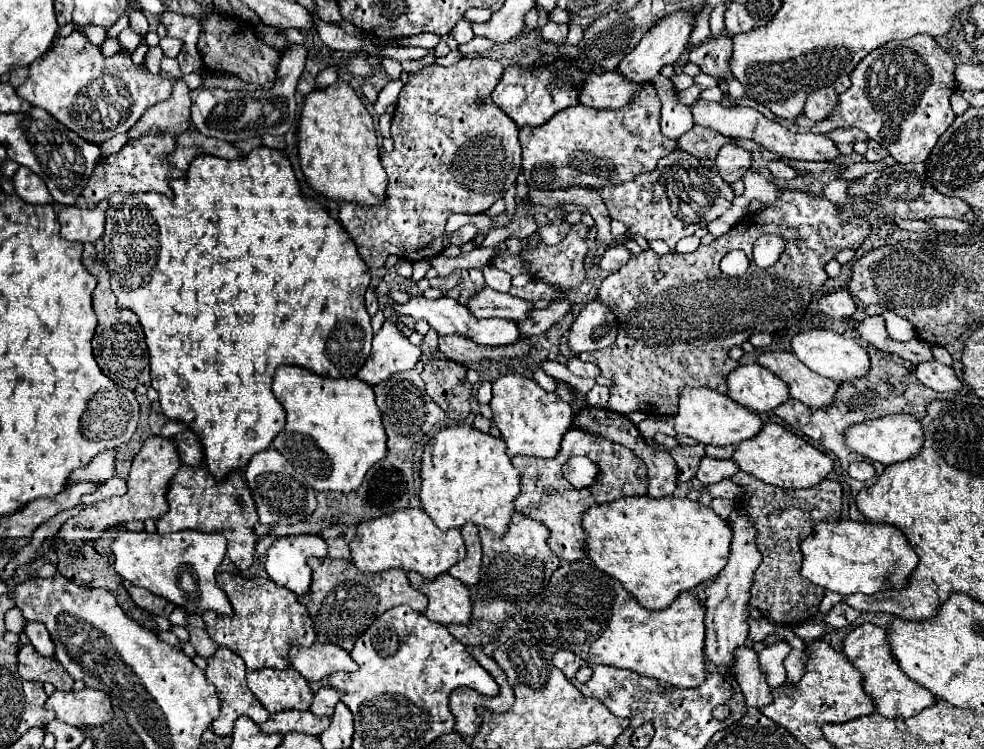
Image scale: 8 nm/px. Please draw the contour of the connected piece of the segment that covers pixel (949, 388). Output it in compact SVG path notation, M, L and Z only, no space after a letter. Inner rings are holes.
M937 360L917 364L917 378L935 392L955 392L961 388L961 380L955 376L953 368Z

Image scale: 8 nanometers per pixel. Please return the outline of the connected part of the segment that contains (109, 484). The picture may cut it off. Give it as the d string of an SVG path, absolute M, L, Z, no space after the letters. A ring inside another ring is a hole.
M117 474L105 482L101 482L97 486L97 490L91 494L91 496L85 496L83 498L83 504L93 504L93 502L101 502L101 500L107 500L111 496L121 496L127 492L127 486L125 486L125 480L119 478Z

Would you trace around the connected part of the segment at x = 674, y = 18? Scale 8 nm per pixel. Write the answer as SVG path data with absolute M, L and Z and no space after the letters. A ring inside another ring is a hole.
M681 10L681 12L673 12L669 16L659 18L657 24L653 28L649 28L647 34L643 34L639 44L627 56L623 56L623 60L619 64L619 72L623 72L623 76L633 82L655 80L661 66L675 64L679 60L679 56L683 54L683 50L687 50L689 36L695 28L695 20L699 14L701 14L701 10Z

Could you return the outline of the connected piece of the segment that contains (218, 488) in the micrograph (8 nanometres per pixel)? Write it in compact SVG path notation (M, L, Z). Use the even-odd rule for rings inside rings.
M181 466L175 474L169 492L167 492L169 512L157 520L157 532L169 534L177 530L201 530L201 532L219 532L227 538L227 556L239 570L247 570L255 560L255 544L259 536L253 526L259 522L259 514L253 502L253 496L239 474L229 474L227 478L217 480L205 466Z

